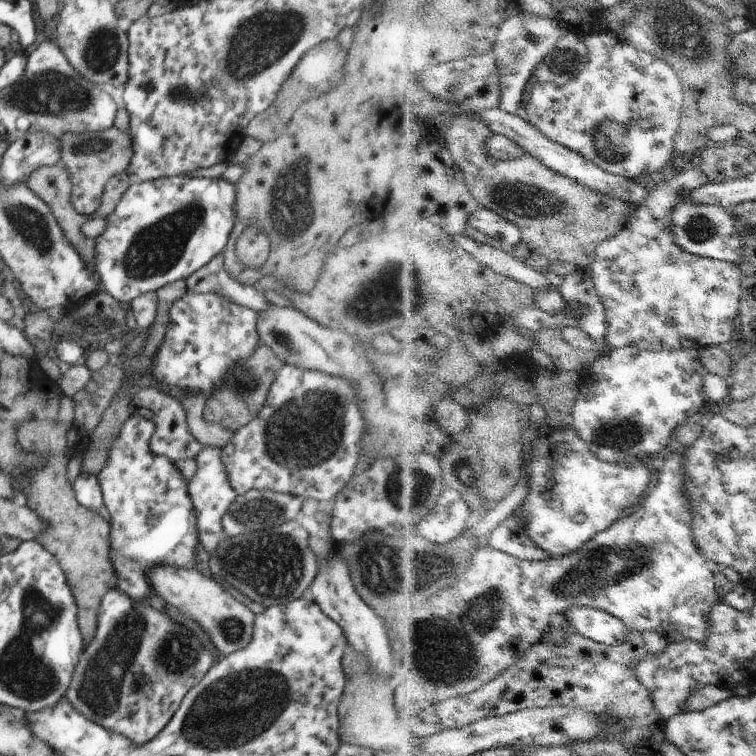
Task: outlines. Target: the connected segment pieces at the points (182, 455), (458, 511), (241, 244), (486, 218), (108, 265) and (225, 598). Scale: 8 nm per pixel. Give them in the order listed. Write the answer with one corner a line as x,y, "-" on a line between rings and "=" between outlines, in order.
152,385
141,388
131,399
130,416
140,416
155,422
155,431
149,444
154,454
168,457
173,462
182,459
196,460
203,446
190,434
185,410
174,397
=
448,488
438,506
423,518
418,526
418,535
445,545
457,542
471,525
474,509
460,489
=
257,227
245,228
238,239
236,252
242,266
260,268
270,254
269,237
260,233
=
482,207
472,215
465,234
477,242
514,254
524,242
520,227
491,208
=
174,175
173,177
161,178
158,180
144,181
143,183
133,184
122,195
120,202
114,207
114,210
107,216
107,227
105,232
92,240
95,244
95,272
99,278
102,290
108,293
112,298
120,302
131,302
137,296
156,292
164,285
172,284
179,280
186,280
193,272
208,264
217,254
223,252
230,233
234,228
236,220
235,215
235,196
237,195
236,186
228,179
222,177
204,178
204,177
188,177
186,175
=
154,567
150,574
151,585
157,594
170,606
174,606
184,617
190,617
214,643
214,646
228,656
245,649
253,637
255,614
250,608
232,598
230,592
222,589
220,582
196,572
196,570
178,570
178,568

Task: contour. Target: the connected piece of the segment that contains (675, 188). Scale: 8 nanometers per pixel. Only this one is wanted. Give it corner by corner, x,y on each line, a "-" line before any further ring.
700,164
667,179
658,189
650,192
645,205
633,214
626,228
601,244
597,250
596,260
588,268
591,269
593,281
606,308
609,332
605,339
612,349
636,346
643,351
659,353
741,344
744,338
741,314
745,298
745,277
742,268
736,263
706,258
687,251
677,243
674,232
674,212
677,206
682,204
687,193
693,193
707,185
710,180
712,178

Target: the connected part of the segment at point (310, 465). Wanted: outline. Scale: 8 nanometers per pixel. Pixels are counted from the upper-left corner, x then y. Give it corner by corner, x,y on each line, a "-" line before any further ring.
284,364
260,412
221,448
221,461
237,496
258,489
330,504
355,474
360,457
366,423
356,399
350,381

